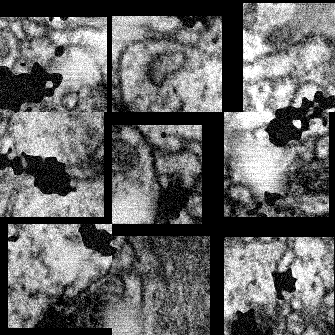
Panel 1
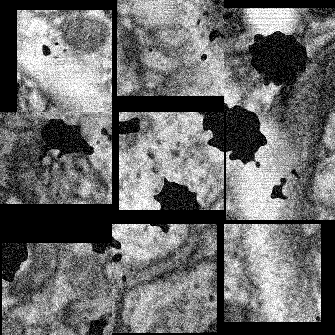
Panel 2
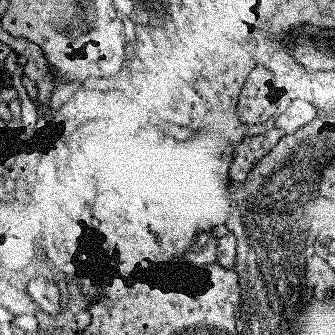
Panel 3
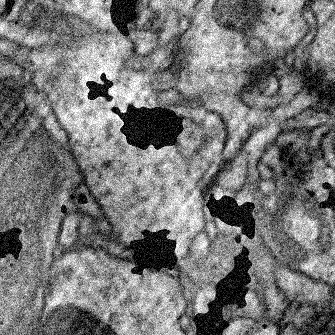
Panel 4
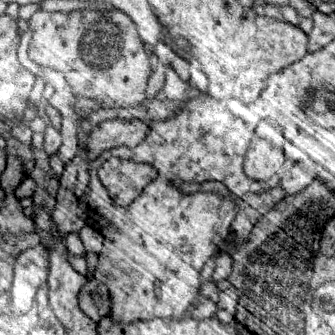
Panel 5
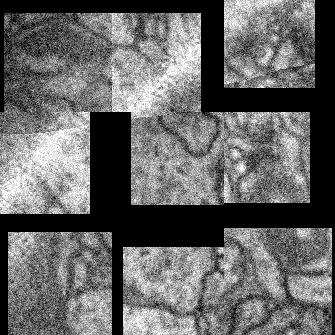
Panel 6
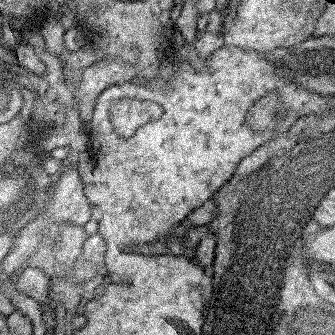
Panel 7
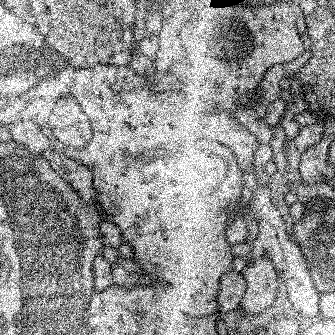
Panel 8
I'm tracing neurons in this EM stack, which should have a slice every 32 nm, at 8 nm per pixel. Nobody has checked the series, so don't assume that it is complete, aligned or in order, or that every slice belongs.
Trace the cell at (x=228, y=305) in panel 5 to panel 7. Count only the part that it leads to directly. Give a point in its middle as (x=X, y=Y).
(x=204, y=252)

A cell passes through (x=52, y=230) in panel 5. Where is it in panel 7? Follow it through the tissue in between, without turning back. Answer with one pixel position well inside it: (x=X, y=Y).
(x=72, y=237)

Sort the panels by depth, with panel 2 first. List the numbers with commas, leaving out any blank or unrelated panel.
2, 1, 4, 7, 6, 8, 3, 5

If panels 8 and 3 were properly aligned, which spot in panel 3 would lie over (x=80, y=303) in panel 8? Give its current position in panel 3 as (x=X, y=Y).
(x=246, y=280)

